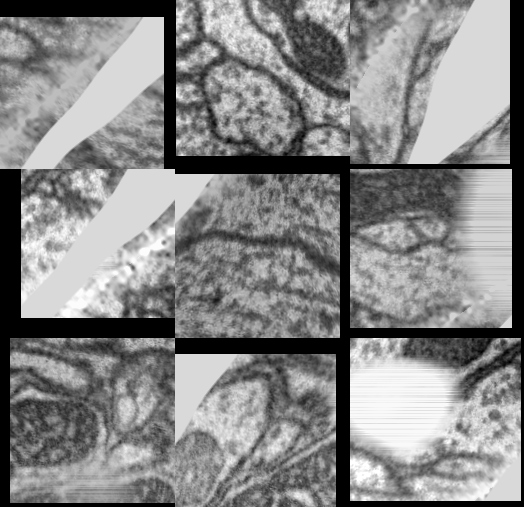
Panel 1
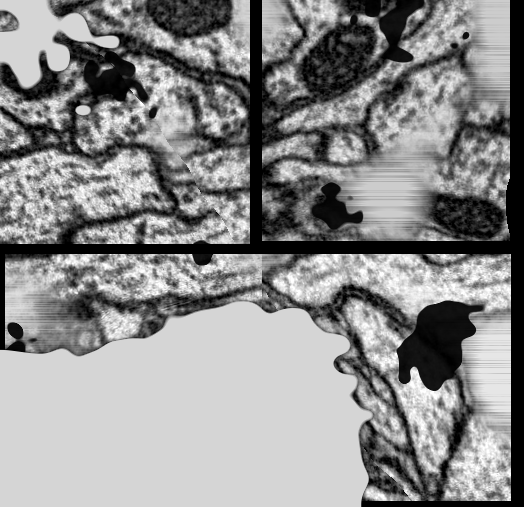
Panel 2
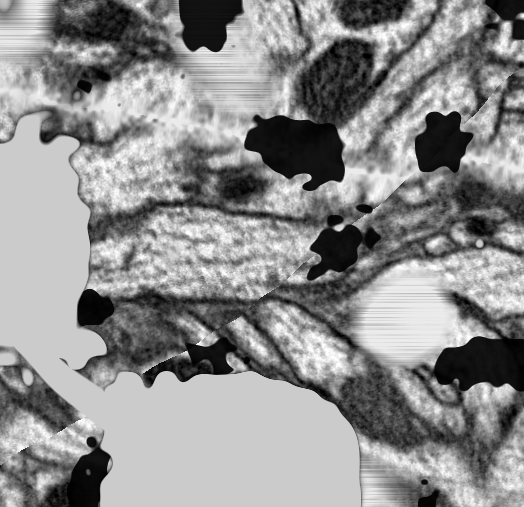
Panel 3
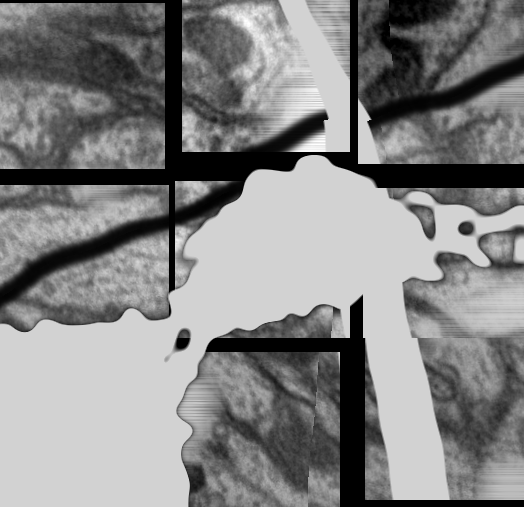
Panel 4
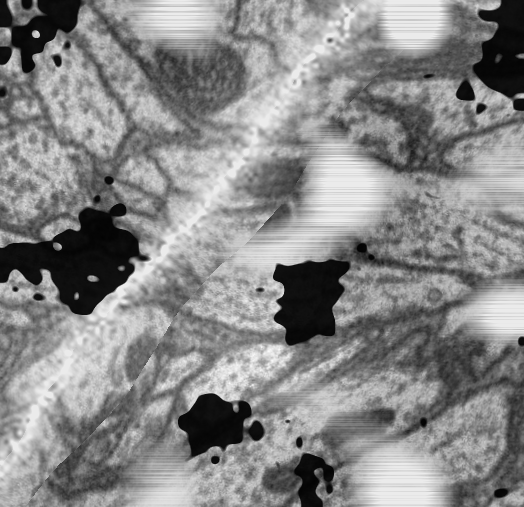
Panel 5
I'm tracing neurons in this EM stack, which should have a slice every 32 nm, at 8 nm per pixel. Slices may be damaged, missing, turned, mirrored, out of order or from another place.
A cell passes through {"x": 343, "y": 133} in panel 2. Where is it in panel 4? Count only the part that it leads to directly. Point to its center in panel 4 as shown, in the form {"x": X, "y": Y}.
{"x": 407, "y": 135}

